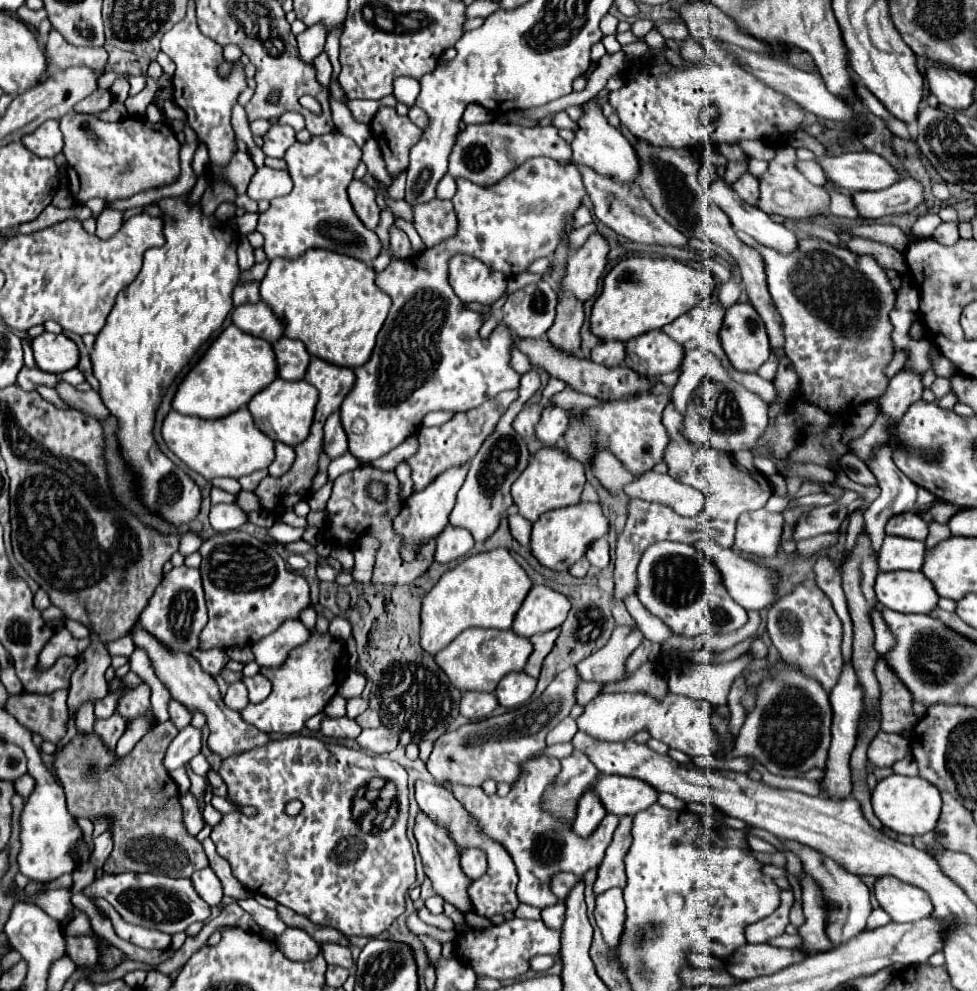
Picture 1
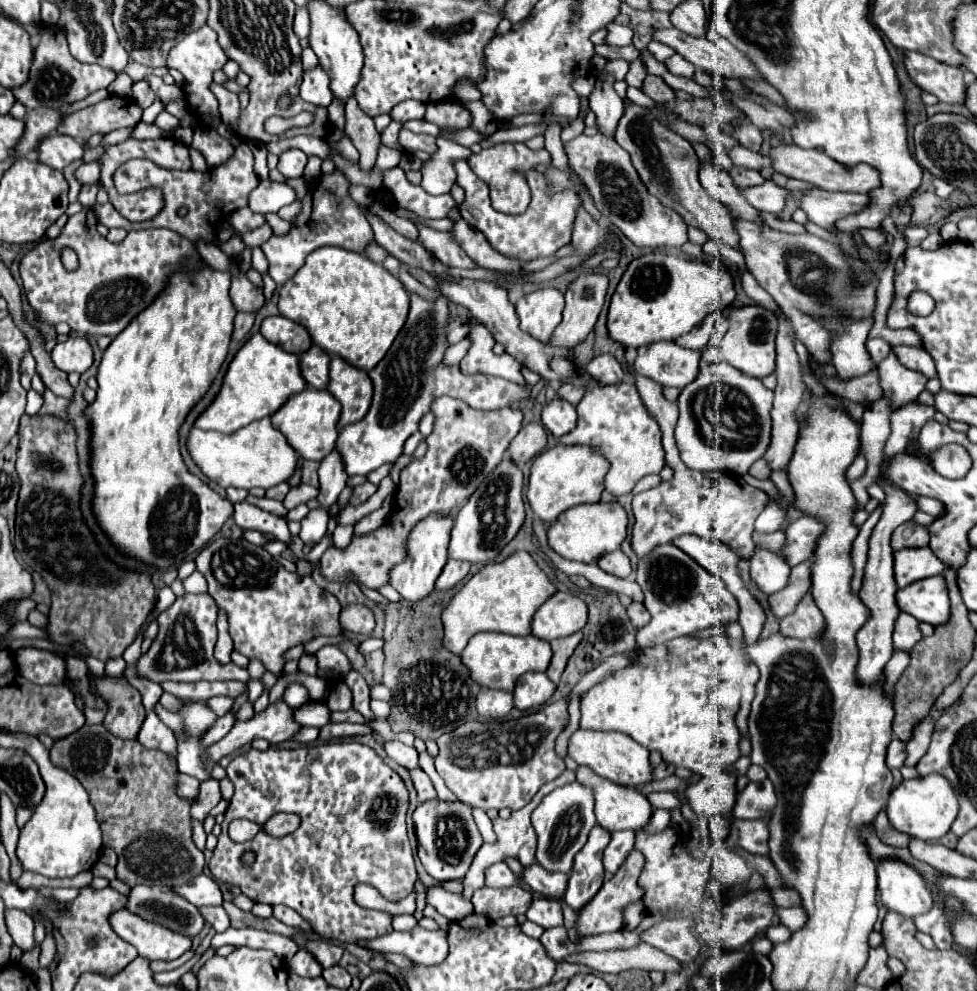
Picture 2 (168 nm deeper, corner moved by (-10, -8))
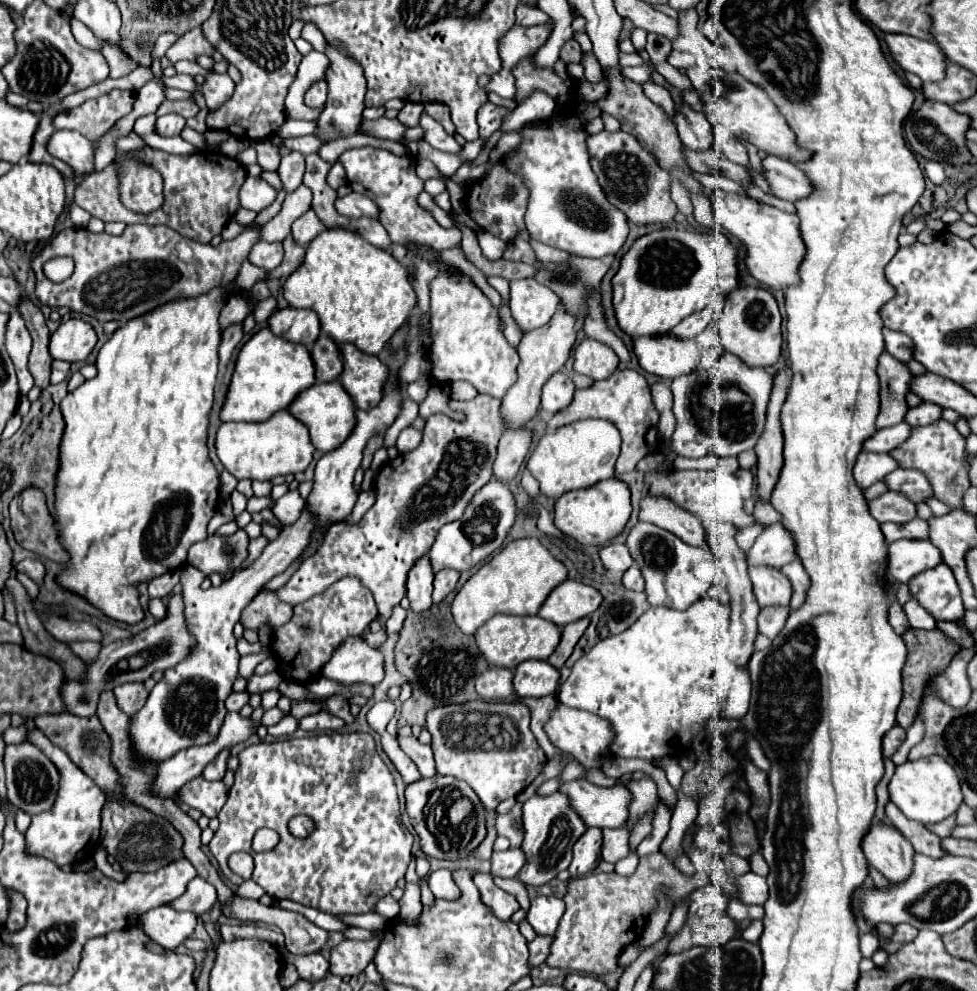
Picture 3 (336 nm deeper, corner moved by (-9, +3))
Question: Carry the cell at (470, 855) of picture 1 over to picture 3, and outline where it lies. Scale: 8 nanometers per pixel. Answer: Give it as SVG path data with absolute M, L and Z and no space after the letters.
M511 848L505 852L493 852L491 874L499 878L515 878L525 864L525 852L521 848Z

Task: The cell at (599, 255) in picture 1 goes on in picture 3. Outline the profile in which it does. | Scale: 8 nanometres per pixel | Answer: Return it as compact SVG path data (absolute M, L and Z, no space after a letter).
M559 306L555 316L551 316L551 320L547 322L547 326L543 328L537 328L537 330L531 330L527 334L523 334L523 340L519 344L519 356L521 356L521 364L517 368L517 384L513 384L509 388L509 392L505 394L503 398L503 416L505 416L505 422L507 422L507 428L519 428L519 426L525 426L529 424L529 420L537 414L539 410L539 398L541 398L541 388L543 384L555 374L559 372L567 358L569 358L569 352L577 340L577 320L575 316L571 316L569 312L563 312L563 308Z

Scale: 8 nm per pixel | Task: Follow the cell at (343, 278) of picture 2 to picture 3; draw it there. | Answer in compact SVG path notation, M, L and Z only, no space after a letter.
M325 230L319 236L315 236L307 246L305 262L299 270L295 270L283 284L283 296L293 308L307 308L317 312L321 322L321 332L331 336L337 344L351 342L359 350L377 356L389 342L389 338L395 334L399 326L405 324L409 318L417 298L409 284L407 270L385 250L375 248L367 240L363 240L359 234L349 230Z

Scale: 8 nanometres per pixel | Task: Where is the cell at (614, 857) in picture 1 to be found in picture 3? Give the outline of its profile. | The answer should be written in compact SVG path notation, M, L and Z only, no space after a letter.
M655 852L651 856L639 858L637 870L631 876L609 872L569 880L567 894L563 898L567 910L555 932L547 964L587 974L613 972L617 966L617 952L641 938L645 920L657 904L655 894L659 884L667 884L673 888L673 898L677 904L681 898L689 896L693 888L699 886L699 876L685 878L661 852Z

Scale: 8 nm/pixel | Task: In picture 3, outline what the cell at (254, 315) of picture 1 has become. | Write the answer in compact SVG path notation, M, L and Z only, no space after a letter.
M291 306L275 310L269 316L267 326L275 336L281 336L289 342L299 342L303 346L311 346L321 334L319 318L313 310L295 310Z

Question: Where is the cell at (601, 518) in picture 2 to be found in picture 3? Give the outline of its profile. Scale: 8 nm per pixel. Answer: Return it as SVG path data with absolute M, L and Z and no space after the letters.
M617 478L603 480L593 484L591 488L571 490L565 492L555 502L555 526L565 534L577 540L583 546L603 546L619 536L631 516L631 502L629 502L629 488L625 482Z

